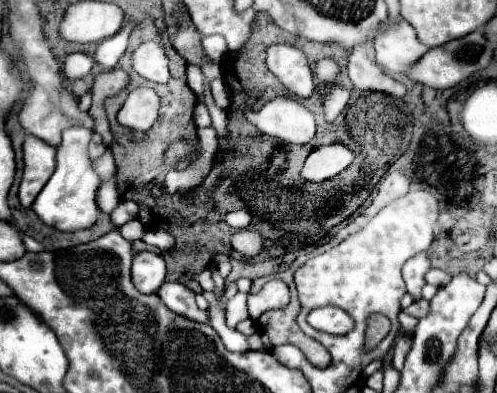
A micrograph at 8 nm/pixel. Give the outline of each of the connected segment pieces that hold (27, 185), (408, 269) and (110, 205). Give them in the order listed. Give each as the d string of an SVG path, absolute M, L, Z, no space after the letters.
M26 136L22 144L24 152L24 174L20 182L20 204L30 208L40 190L46 186L56 168L56 148L38 140L36 136Z
M422 252L418 256L414 256L412 260L408 260L402 268L402 276L408 288L408 294L414 296L414 300L422 298L422 288L424 288L424 274L430 270L430 260L428 256Z
M116 174L100 185L96 200L102 213L110 214L116 208L121 200L117 189Z

